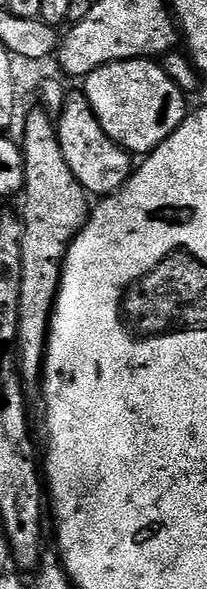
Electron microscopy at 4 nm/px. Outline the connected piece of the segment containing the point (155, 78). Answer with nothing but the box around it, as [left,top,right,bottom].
[82,58,190,154]

